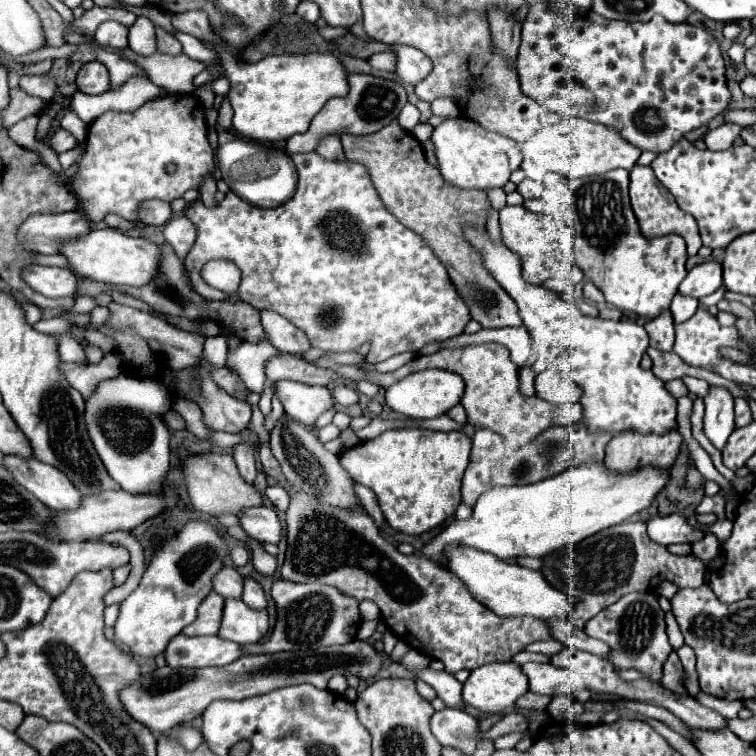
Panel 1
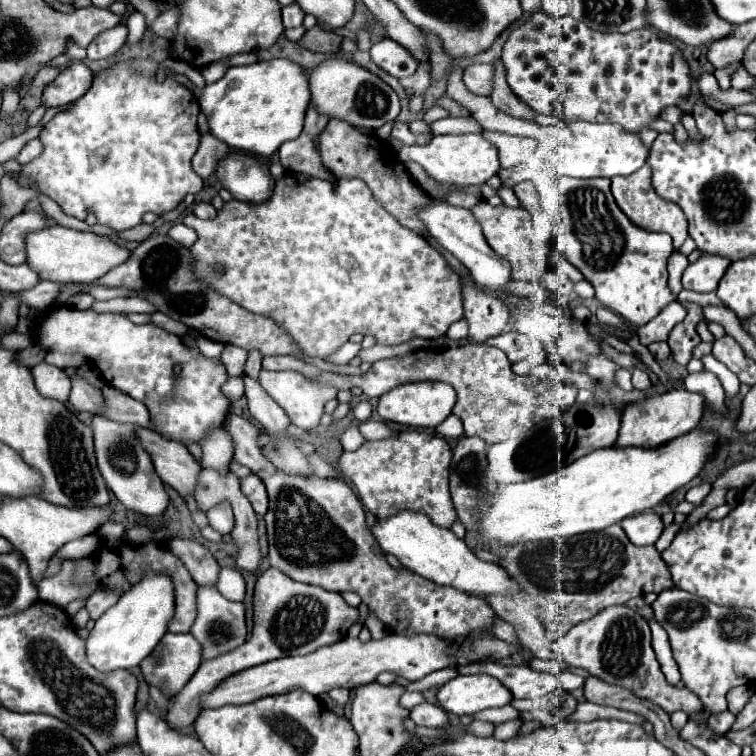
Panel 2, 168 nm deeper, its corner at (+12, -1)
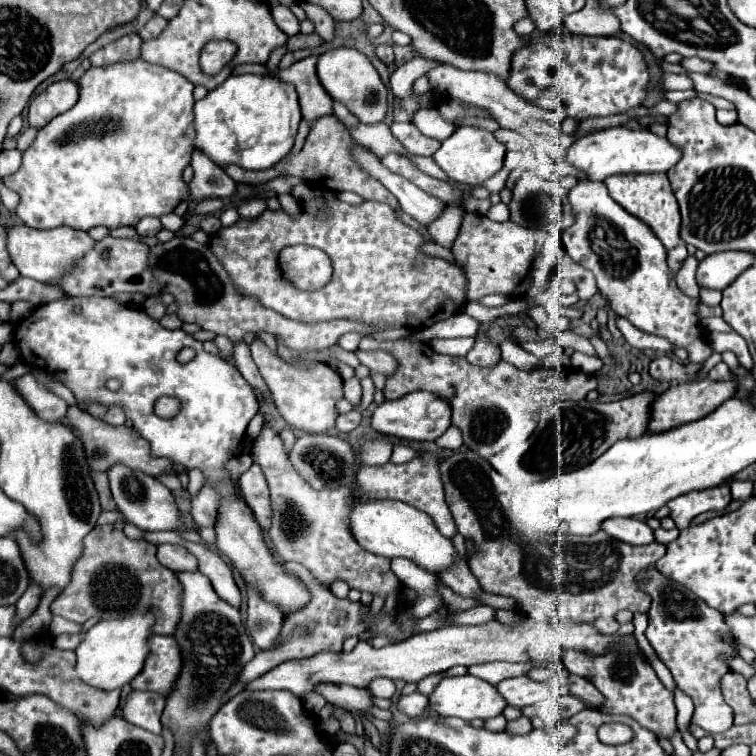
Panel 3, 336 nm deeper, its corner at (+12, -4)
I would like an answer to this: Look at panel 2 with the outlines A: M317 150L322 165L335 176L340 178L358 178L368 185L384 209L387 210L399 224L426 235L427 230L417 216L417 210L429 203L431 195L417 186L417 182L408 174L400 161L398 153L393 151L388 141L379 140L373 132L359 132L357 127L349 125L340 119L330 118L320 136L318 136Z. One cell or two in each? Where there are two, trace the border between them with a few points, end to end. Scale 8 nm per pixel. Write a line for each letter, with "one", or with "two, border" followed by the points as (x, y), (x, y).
A: one

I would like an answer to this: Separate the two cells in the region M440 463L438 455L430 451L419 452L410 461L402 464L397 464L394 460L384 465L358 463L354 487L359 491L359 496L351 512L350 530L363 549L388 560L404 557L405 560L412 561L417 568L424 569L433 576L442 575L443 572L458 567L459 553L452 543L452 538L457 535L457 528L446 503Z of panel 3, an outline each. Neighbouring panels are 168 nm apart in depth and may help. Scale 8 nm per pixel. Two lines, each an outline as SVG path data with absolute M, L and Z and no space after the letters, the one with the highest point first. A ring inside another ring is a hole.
M419 452L410 461L397 464L388 461L384 465L363 465L358 463L355 474L354 487L359 491L359 502L373 502L380 500L402 501L419 511L428 513L432 517L436 528L444 537L453 538L457 535L457 528L445 499L445 490L440 476L439 464L441 459L436 453Z
M380 500L373 502L357 502L350 516L350 530L358 544L388 560L404 557L412 561L417 568L424 569L433 576L449 572L458 567L459 553L456 552L452 538L444 537L436 528L428 513L419 511L412 505L398 500Z

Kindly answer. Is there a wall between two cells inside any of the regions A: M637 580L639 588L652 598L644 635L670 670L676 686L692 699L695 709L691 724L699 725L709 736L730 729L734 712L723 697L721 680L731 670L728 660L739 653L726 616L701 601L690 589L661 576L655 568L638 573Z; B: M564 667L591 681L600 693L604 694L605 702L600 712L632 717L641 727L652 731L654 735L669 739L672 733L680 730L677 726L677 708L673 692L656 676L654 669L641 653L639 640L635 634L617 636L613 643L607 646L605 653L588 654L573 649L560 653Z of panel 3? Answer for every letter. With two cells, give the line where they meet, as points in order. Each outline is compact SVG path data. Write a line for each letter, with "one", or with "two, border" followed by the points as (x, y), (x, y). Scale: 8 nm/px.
A: one
B: one

